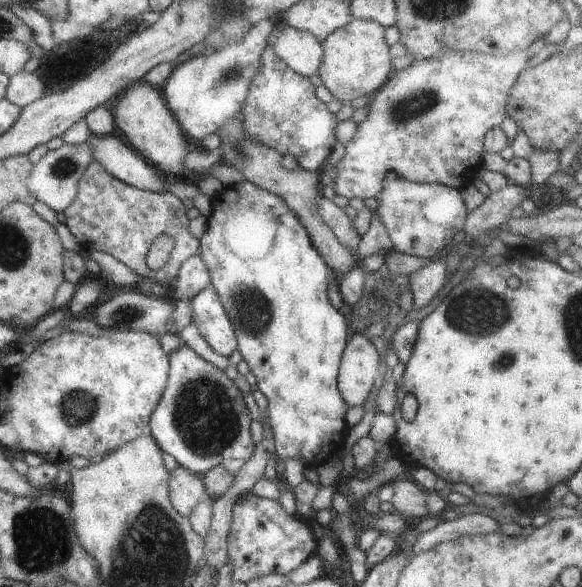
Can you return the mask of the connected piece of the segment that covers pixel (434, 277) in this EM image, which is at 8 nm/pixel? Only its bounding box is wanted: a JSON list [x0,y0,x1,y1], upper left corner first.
[409,261,446,310]

